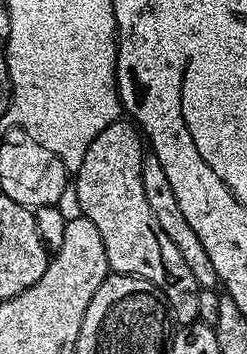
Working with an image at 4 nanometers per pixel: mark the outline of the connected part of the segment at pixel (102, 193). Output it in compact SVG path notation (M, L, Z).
M130 120L113 122L92 140L92 144L88 144L84 164L80 164L72 185L80 196L82 217L92 220L92 224L100 228L100 240L104 240L104 252L111 271L137 274L156 284L166 298L173 321L178 326L187 326L198 321L200 287L196 276L192 276L192 268L184 264L180 248L168 240L164 228L160 228L160 220L156 220L156 212L152 212L144 197L143 157L144 138L137 125Z

